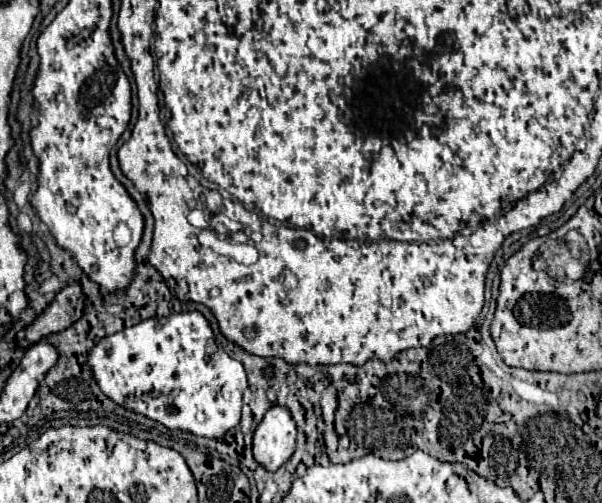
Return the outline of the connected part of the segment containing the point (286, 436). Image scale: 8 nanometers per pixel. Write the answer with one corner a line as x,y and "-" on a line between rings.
272,405
254,431
254,459
268,471
276,471
294,453
296,423
282,405

